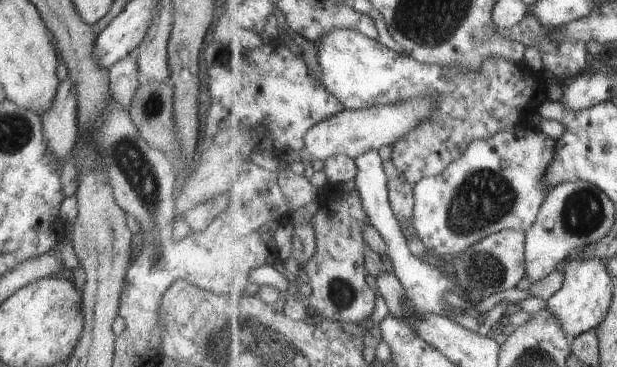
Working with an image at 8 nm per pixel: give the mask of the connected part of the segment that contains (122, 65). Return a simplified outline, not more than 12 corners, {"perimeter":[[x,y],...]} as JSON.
{"perimeter":[[139,50],[107,68],[111,98],[126,110],[139,85]]}

